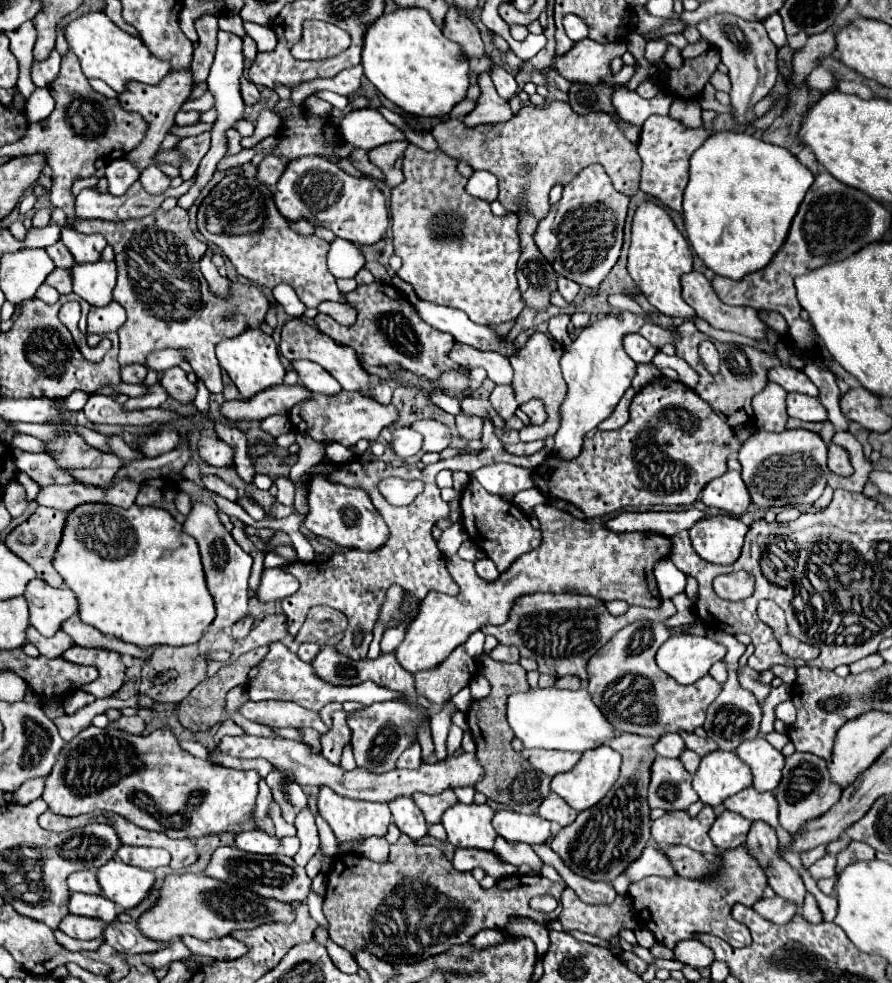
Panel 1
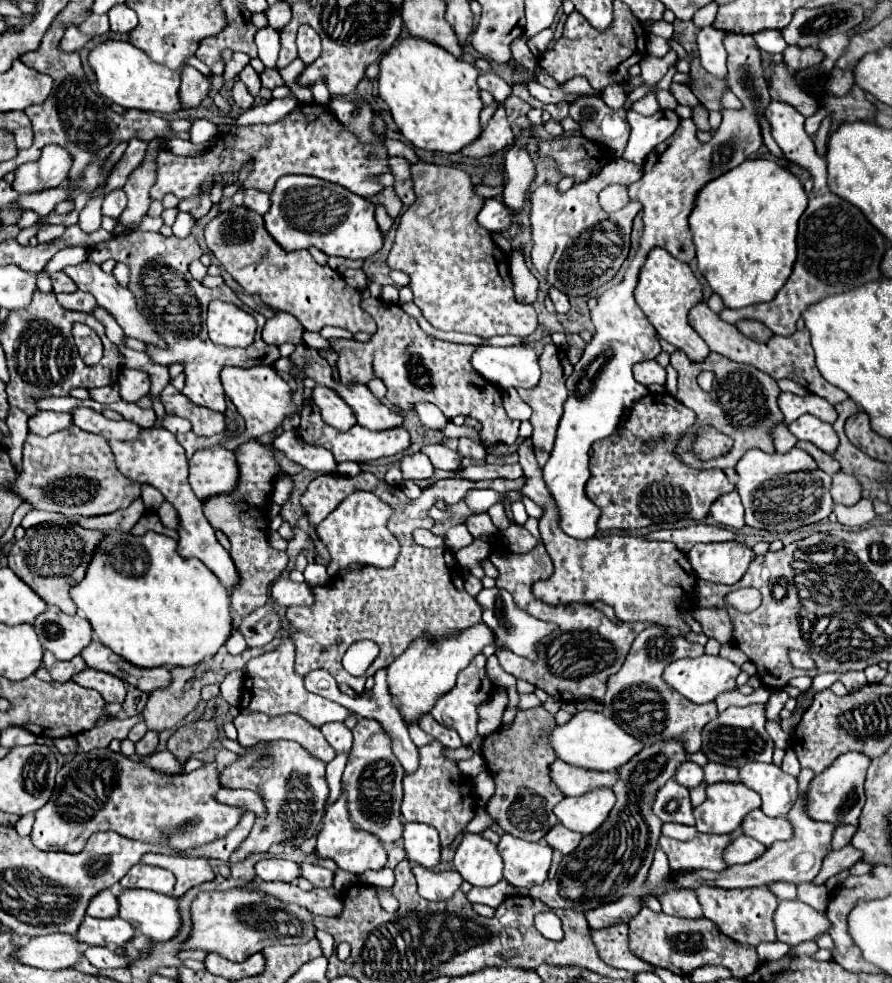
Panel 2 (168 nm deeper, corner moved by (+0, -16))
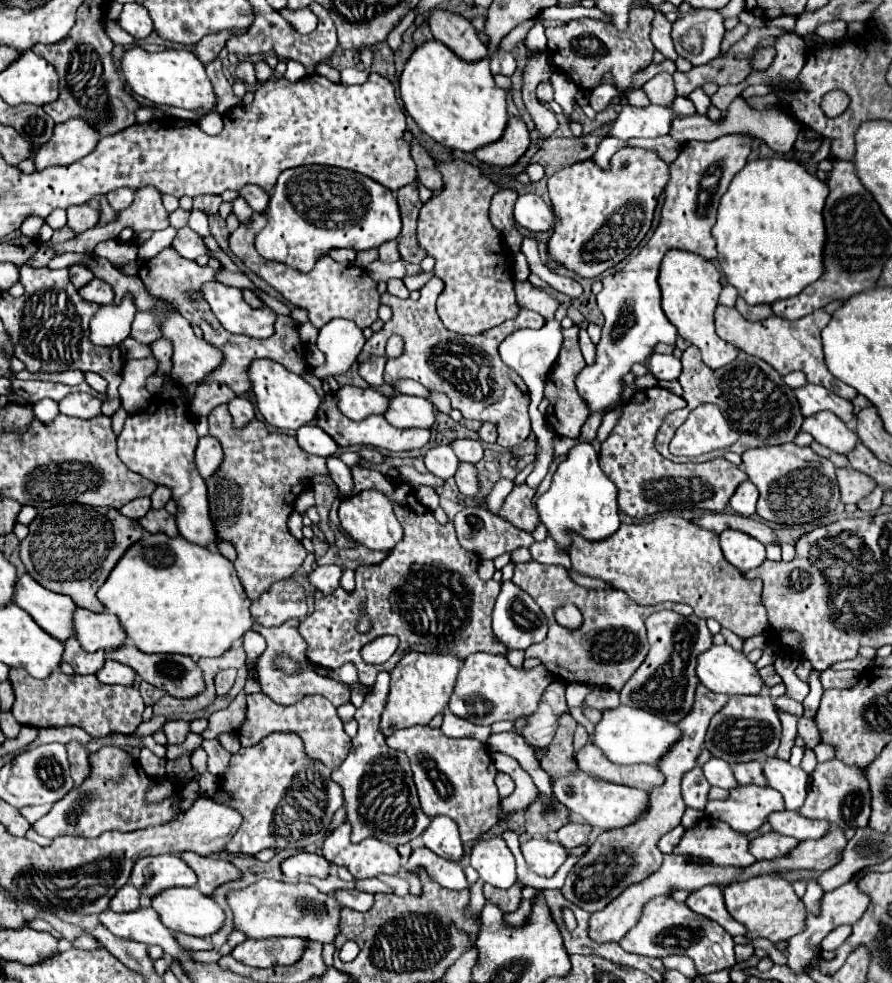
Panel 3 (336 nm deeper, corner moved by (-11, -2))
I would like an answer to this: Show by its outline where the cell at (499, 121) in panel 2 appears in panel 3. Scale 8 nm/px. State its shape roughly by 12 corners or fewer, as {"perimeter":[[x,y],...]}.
{"perimeter":[[509,118],[503,138],[475,156],[509,168],[527,152],[531,138],[521,118]]}

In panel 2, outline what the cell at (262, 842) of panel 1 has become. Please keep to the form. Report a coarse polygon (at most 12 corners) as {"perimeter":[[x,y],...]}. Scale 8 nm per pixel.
{"perimeter":[[264,858],[254,866],[260,880],[292,882],[298,864],[282,858]]}

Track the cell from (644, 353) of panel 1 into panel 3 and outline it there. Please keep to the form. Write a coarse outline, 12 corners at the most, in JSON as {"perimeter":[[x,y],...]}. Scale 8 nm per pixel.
{"perimeter":[[653,354],[647,366],[659,380],[677,380],[681,360]]}

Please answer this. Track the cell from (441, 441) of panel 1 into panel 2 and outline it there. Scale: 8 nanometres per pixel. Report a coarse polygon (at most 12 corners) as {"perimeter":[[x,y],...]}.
{"perimeter":[[444,444],[424,446],[434,468],[458,470],[460,454]]}

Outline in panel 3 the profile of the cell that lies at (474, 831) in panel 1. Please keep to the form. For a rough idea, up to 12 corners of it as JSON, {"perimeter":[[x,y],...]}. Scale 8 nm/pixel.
{"perimeter":[[503,838],[479,840],[471,866],[495,888],[515,884]]}

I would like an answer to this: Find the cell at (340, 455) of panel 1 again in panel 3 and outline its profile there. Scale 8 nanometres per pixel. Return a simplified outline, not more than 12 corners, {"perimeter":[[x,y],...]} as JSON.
{"perimeter":[[319,426],[297,430],[297,444],[313,456],[333,456],[339,446]]}

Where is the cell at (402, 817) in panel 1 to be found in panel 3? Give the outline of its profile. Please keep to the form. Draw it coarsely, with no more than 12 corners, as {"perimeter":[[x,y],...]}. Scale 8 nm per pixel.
{"perimeter":[[433,818],[423,832],[429,850],[459,862],[463,842],[451,818]]}

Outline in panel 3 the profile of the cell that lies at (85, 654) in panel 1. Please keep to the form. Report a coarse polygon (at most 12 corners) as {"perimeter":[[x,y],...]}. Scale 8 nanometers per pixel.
{"perimeter":[[107,660],[99,682],[133,686],[135,670]]}

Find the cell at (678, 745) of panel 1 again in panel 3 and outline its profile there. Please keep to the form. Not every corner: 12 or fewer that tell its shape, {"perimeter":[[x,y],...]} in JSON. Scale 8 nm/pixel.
{"perimeter":[[721,758],[703,766],[711,786],[733,790],[739,786],[731,766]]}

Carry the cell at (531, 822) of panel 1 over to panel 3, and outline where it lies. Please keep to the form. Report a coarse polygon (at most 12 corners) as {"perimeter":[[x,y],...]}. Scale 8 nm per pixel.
{"perimeter":[[559,842],[521,844],[527,866],[545,878],[567,860]]}

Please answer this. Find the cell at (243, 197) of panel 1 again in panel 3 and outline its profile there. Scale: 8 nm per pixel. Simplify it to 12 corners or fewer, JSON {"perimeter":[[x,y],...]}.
{"perimeter":[[265,214],[241,224],[231,252],[313,326],[361,330],[379,316],[377,284],[357,266],[319,258],[311,274],[267,262],[253,246]]}

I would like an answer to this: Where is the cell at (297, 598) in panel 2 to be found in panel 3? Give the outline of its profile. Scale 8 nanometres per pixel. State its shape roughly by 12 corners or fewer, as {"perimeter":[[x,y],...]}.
{"perimeter":[[317,566],[309,582],[323,594],[339,586],[341,566]]}

